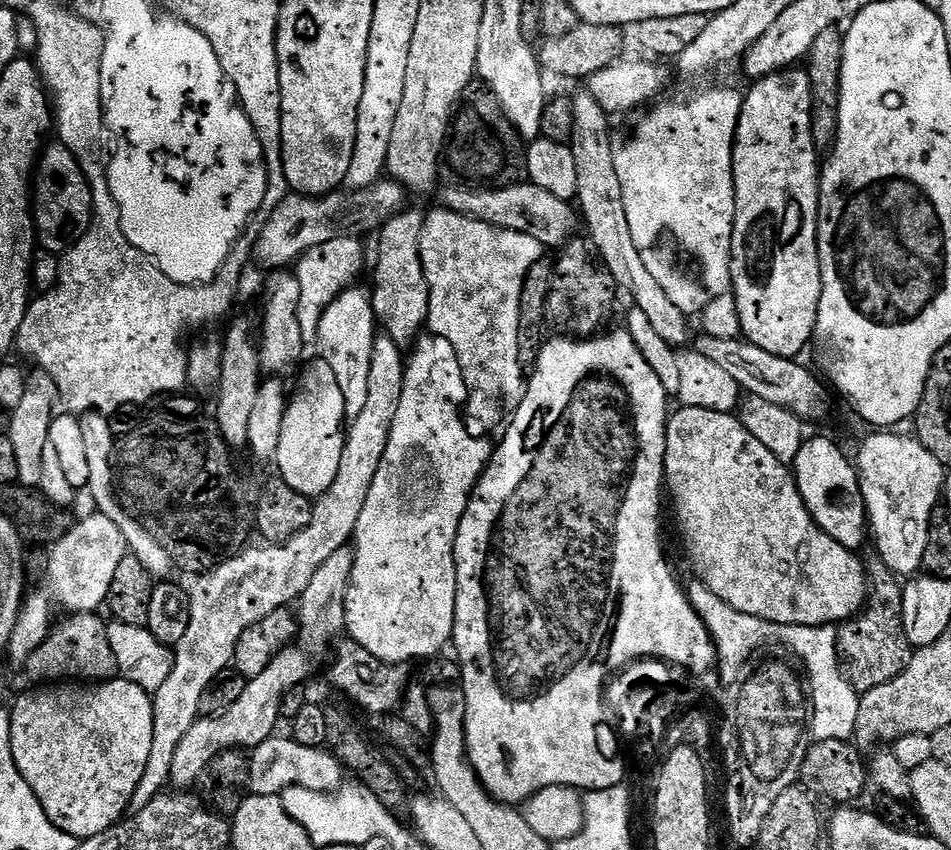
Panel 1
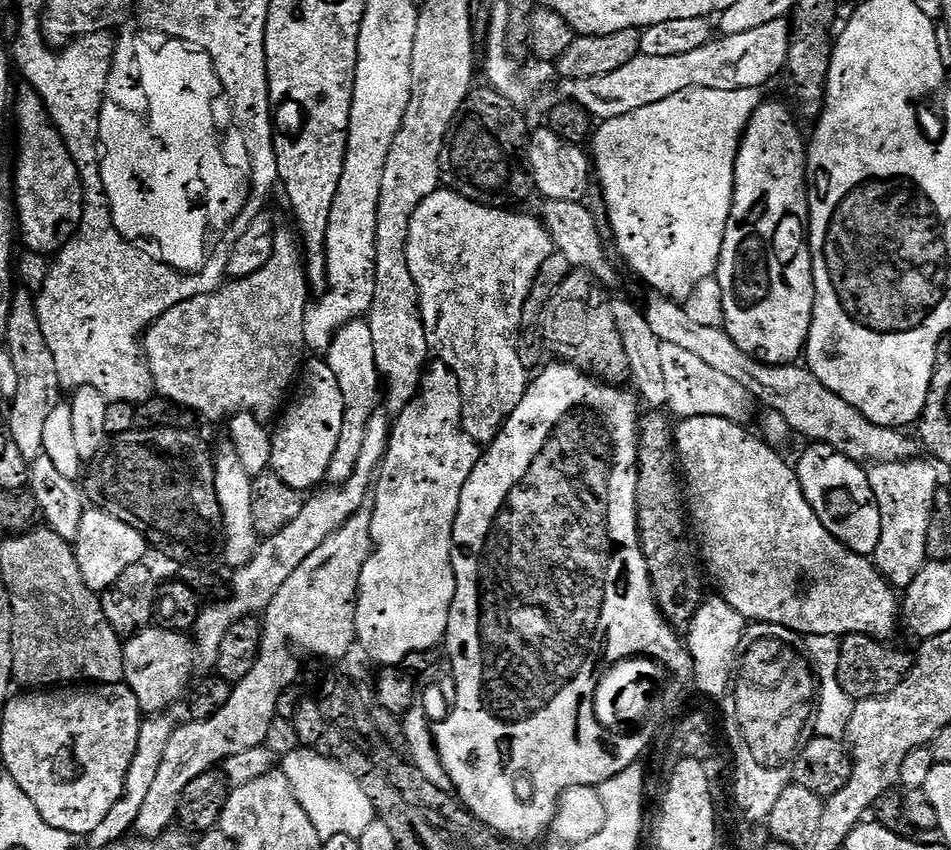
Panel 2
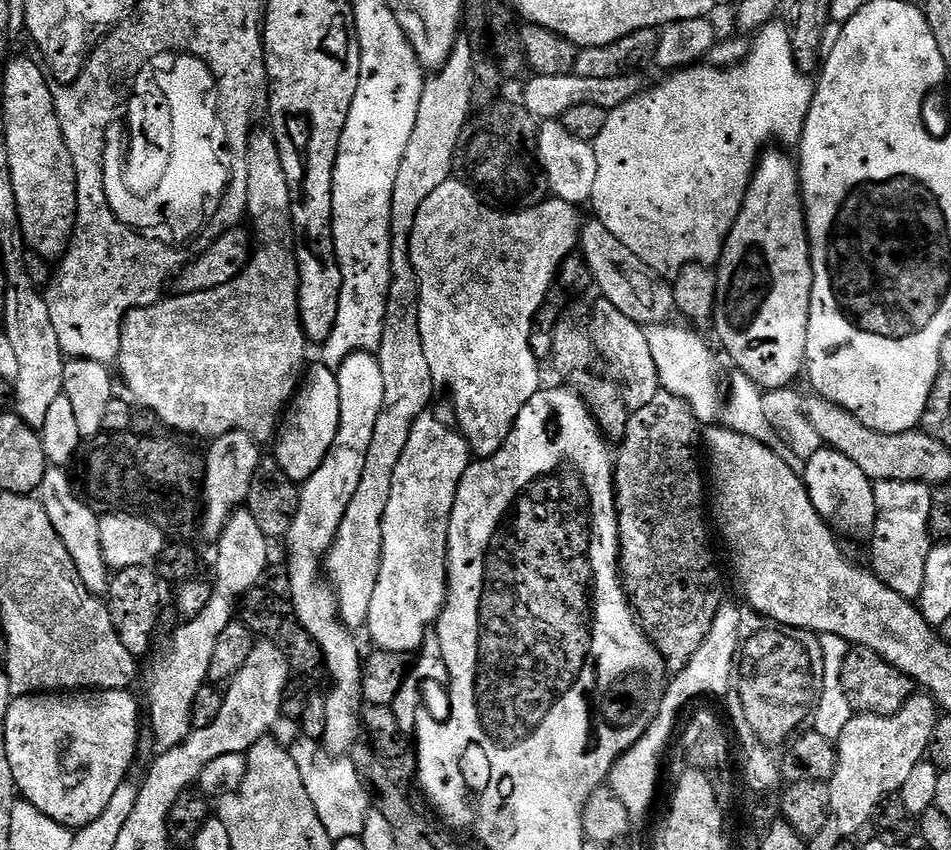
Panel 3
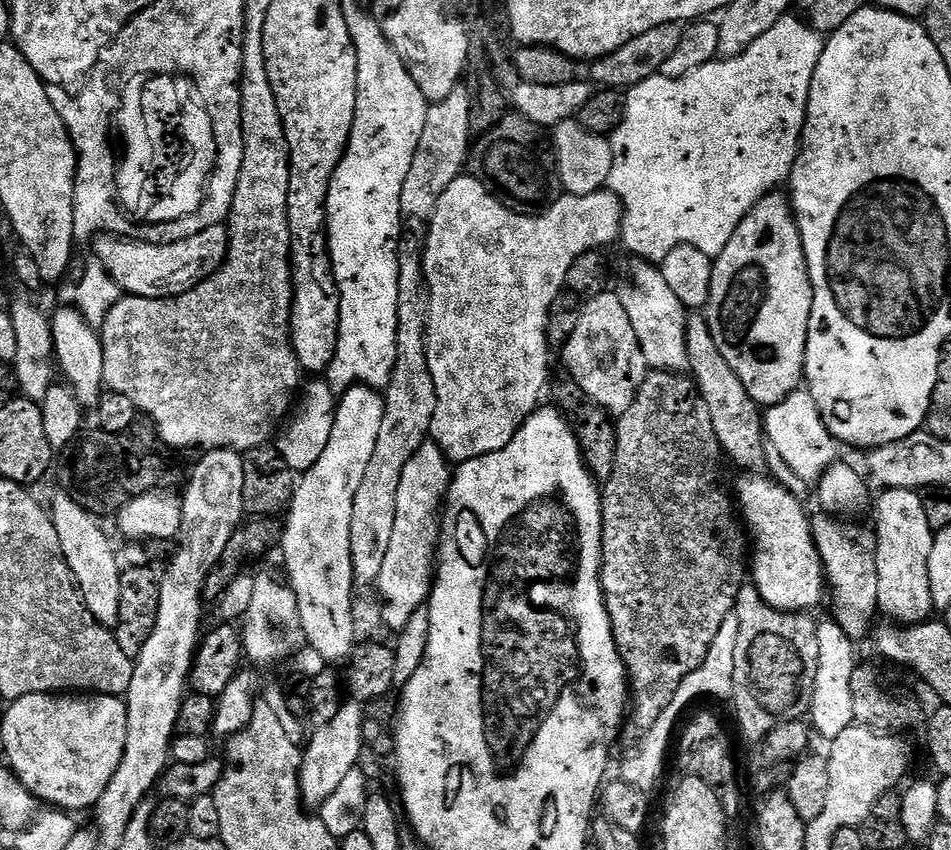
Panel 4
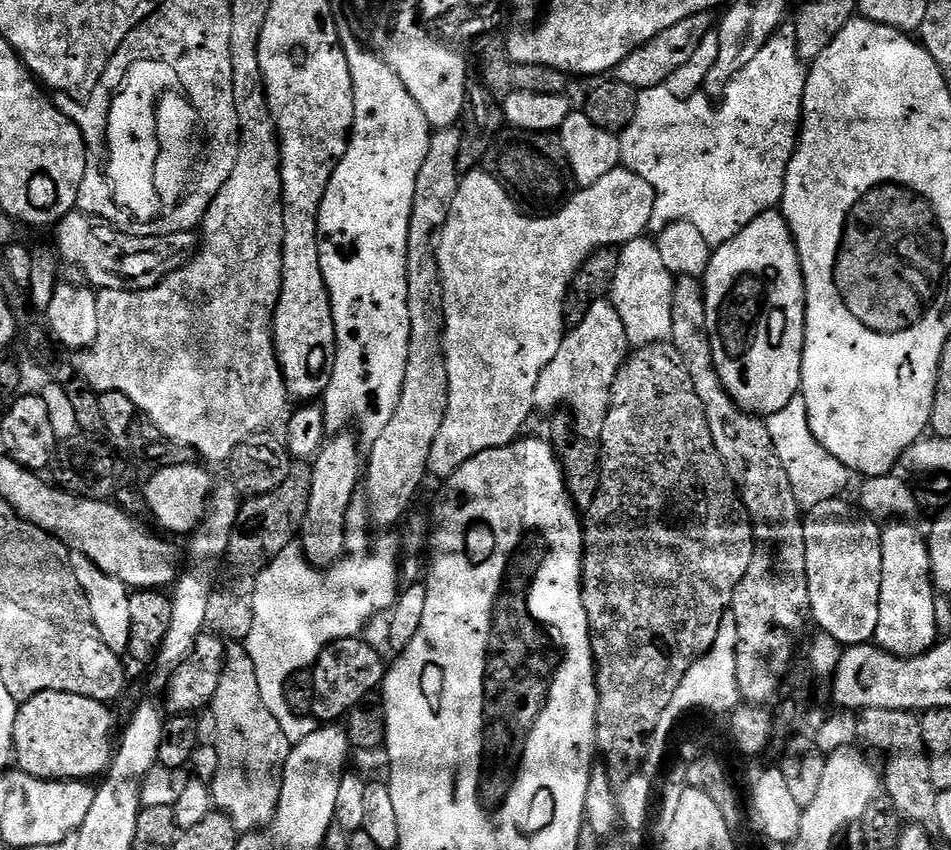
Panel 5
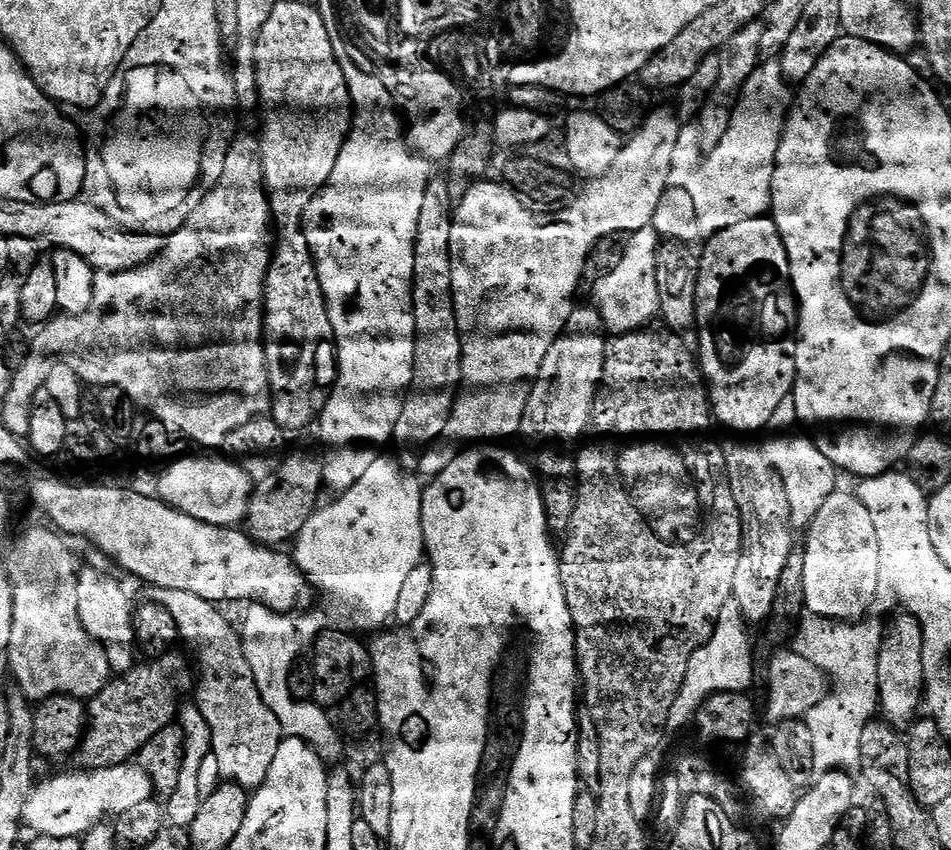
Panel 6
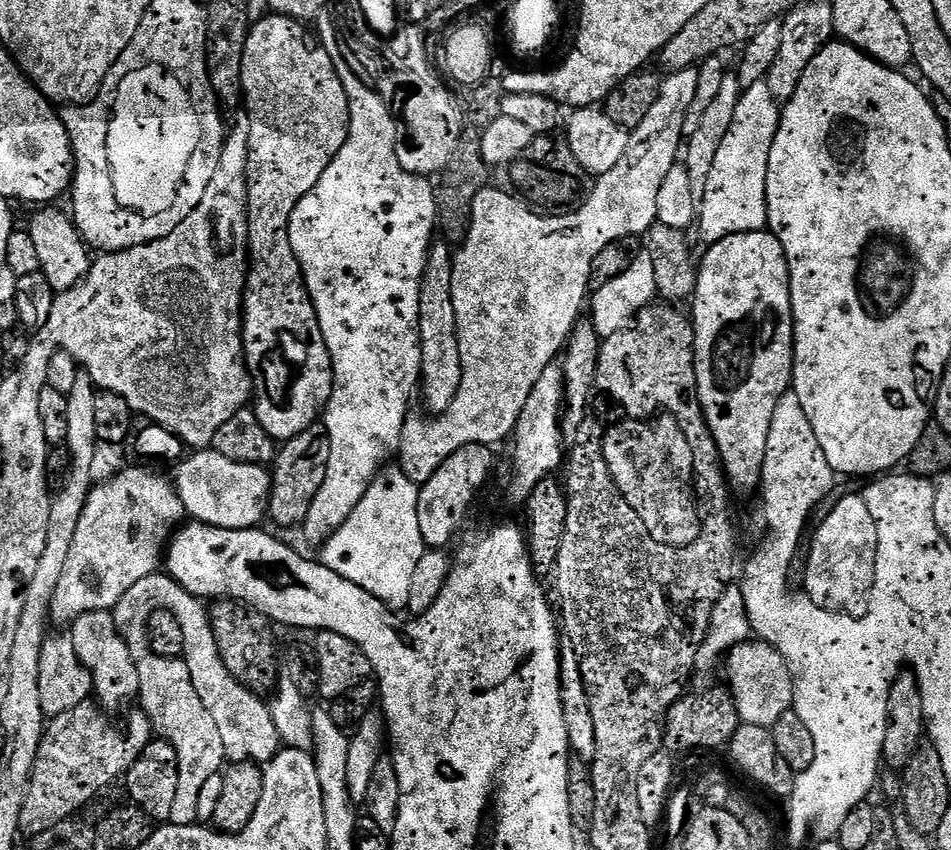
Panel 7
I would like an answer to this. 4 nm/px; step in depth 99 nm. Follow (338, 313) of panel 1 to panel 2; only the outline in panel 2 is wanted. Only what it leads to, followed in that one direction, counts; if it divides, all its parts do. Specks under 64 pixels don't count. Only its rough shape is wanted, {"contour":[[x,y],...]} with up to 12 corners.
{"contour":[[367,319],[342,325],[326,359],[344,399],[327,483],[362,454],[382,384]]}

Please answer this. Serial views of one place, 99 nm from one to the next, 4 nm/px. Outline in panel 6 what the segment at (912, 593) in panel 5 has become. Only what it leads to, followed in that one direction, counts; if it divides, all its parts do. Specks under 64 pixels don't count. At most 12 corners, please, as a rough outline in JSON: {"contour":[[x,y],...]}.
{"contour":[[899,614],[878,654],[878,712],[907,730],[926,700],[924,631]]}

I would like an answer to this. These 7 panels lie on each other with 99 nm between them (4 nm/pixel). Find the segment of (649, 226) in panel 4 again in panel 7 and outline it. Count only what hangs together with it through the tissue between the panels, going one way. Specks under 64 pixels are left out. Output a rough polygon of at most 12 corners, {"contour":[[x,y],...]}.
{"contour":[[743,89],[698,204],[705,245],[768,222],[781,101]]}

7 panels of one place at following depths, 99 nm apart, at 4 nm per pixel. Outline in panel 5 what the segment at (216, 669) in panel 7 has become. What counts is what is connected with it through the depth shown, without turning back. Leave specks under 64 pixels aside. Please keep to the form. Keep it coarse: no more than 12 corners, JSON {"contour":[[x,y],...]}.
{"contour":[[245,645],[210,705],[213,805],[237,833],[271,825],[289,743]]}

